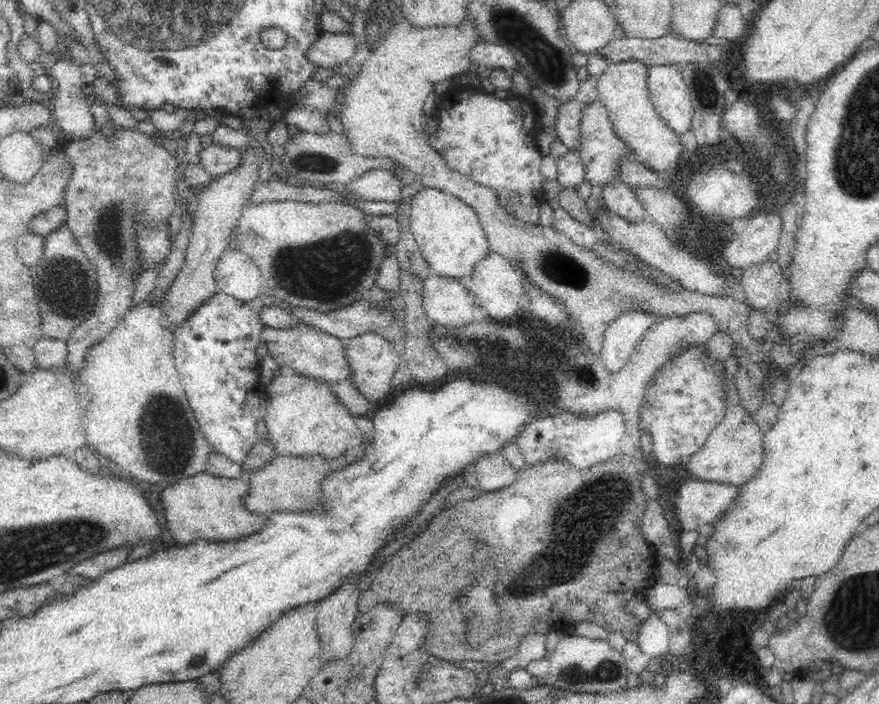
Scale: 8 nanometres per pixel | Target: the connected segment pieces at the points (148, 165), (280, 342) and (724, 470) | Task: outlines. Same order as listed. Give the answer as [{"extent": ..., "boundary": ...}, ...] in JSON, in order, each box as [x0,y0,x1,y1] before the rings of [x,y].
[{"extent":[59,126,178,371],"boundary":[[[114,126],[112,129],[112,134],[110,136],[105,136],[101,133],[101,130],[96,127],[91,130],[90,134],[86,138],[78,140],[63,141],[60,145],[59,150],[66,155],[66,161],[70,163],[70,178],[66,182],[66,188],[63,193],[63,205],[66,213],[65,224],[70,227],[70,230],[73,232],[73,235],[76,237],[78,244],[81,246],[81,249],[87,254],[87,257],[90,259],[90,263],[94,266],[95,273],[97,274],[97,285],[98,285],[98,294],[97,301],[93,310],[93,314],[90,316],[88,321],[85,324],[80,324],[76,327],[71,335],[65,340],[67,344],[67,364],[71,366],[71,370],[79,371],[84,368],[86,355],[89,353],[89,350],[100,341],[103,341],[107,334],[124,318],[124,315],[131,310],[134,306],[132,296],[136,286],[137,278],[140,276],[140,273],[143,272],[148,266],[148,263],[144,263],[144,259],[141,258],[141,250],[139,250],[137,245],[137,226],[142,225],[144,229],[150,227],[153,229],[156,225],[165,225],[168,223],[168,218],[174,212],[176,208],[176,168],[178,168],[178,162],[175,157],[170,154],[170,152],[157,144],[157,142],[152,139],[153,134],[147,135],[140,132],[136,128],[124,129],[123,127]]]},{"extent":[261,324,351,386],"boundary":[[[298,324],[291,329],[275,329],[265,326],[261,330],[261,342],[268,347],[268,354],[277,360],[280,368],[288,366],[294,374],[318,378],[338,386],[342,380],[348,380],[351,368],[345,355],[344,341],[312,325]]]},{"extent":[685,358,763,488],"boundary":[[[730,358],[725,365],[725,388],[727,388],[725,417],[712,430],[704,446],[691,456],[685,465],[688,478],[702,480],[703,482],[716,482],[728,484],[738,488],[744,486],[748,480],[757,475],[763,462],[762,438],[763,433],[758,429],[754,419],[744,411],[740,404],[740,397],[735,387],[735,376],[739,368],[737,359]]]}]

